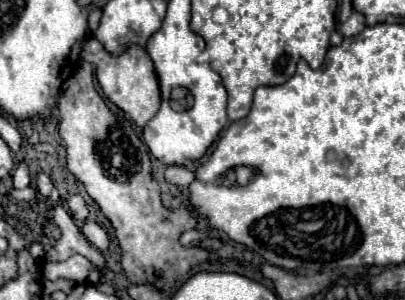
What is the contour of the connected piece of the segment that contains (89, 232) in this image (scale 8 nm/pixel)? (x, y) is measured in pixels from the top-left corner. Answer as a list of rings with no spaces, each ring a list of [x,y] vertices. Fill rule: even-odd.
[[[86,222],[84,224],[84,228],[82,228],[82,232],[84,232],[84,236],[88,238],[88,242],[92,244],[92,246],[96,246],[98,250],[106,250],[108,248],[108,236],[106,236],[106,232],[96,224],[96,222]]]

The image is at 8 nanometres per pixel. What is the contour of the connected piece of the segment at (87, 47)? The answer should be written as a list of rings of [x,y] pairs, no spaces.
[[[90,36],[82,48],[80,58],[96,66],[96,78],[102,92],[120,110],[130,114],[130,118],[138,126],[144,126],[156,114],[160,106],[160,88],[158,88],[158,80],[156,80],[156,72],[150,56],[136,56],[136,48],[126,48],[118,56],[112,56],[98,38]]]

